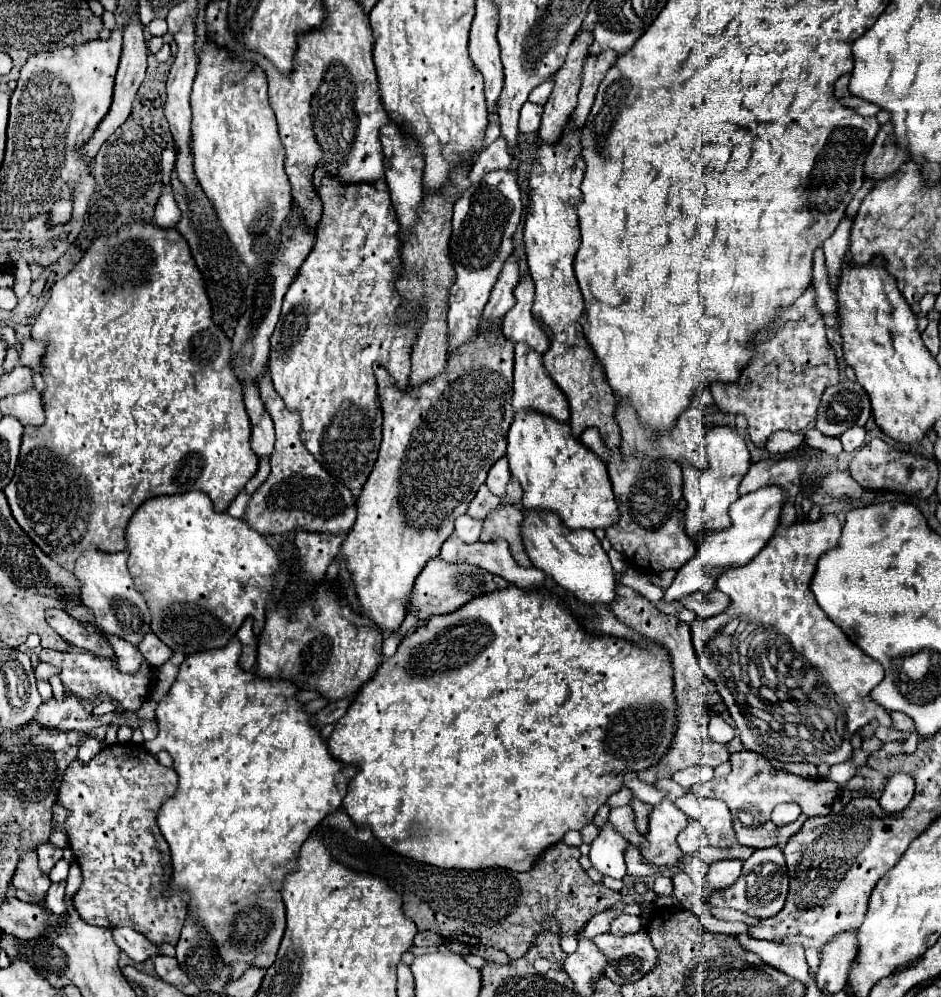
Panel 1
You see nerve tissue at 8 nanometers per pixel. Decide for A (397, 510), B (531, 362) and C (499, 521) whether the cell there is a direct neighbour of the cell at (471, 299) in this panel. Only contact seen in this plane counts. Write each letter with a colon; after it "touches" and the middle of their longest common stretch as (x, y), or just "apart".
A: touches (466, 342)
B: apart
C: apart

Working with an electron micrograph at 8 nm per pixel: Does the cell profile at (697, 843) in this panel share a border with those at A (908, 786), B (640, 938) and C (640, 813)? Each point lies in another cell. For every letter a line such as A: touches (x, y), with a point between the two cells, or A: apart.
A: apart
B: apart
C: apart

